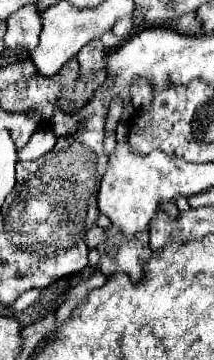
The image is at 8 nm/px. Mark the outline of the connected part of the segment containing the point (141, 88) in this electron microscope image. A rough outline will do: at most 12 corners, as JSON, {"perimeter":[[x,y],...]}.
{"perimeter":[[135,82],[131,86],[135,108],[145,108],[153,100],[149,84]]}

